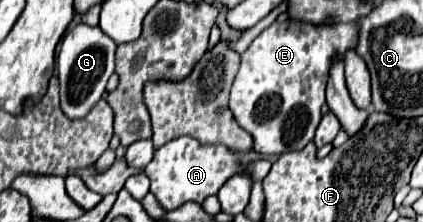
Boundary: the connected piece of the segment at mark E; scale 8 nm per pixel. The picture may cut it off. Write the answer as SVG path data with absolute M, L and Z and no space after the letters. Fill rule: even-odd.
M288 19L284 23L274 21L252 41L232 83L230 109L238 125L252 135L254 151L284 155L304 149L314 139L322 119L328 71L334 57L344 59L348 49L356 49L358 29L358 23L312 25Z

